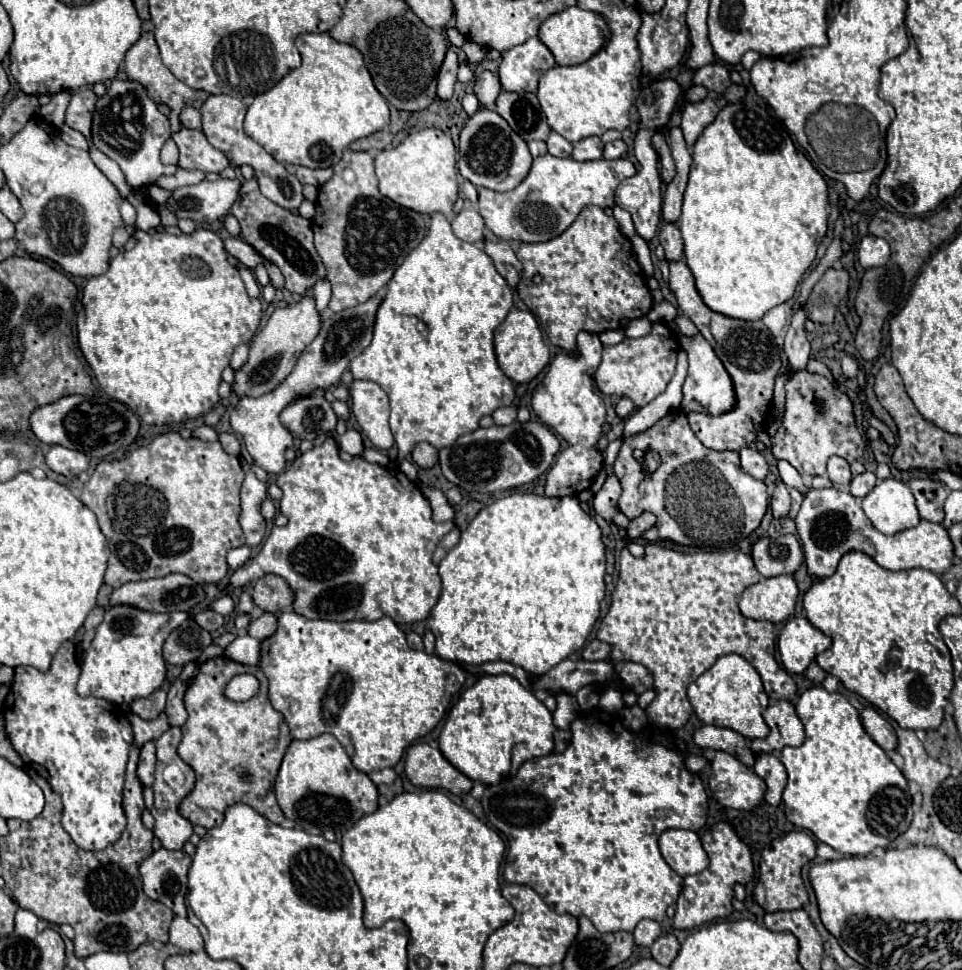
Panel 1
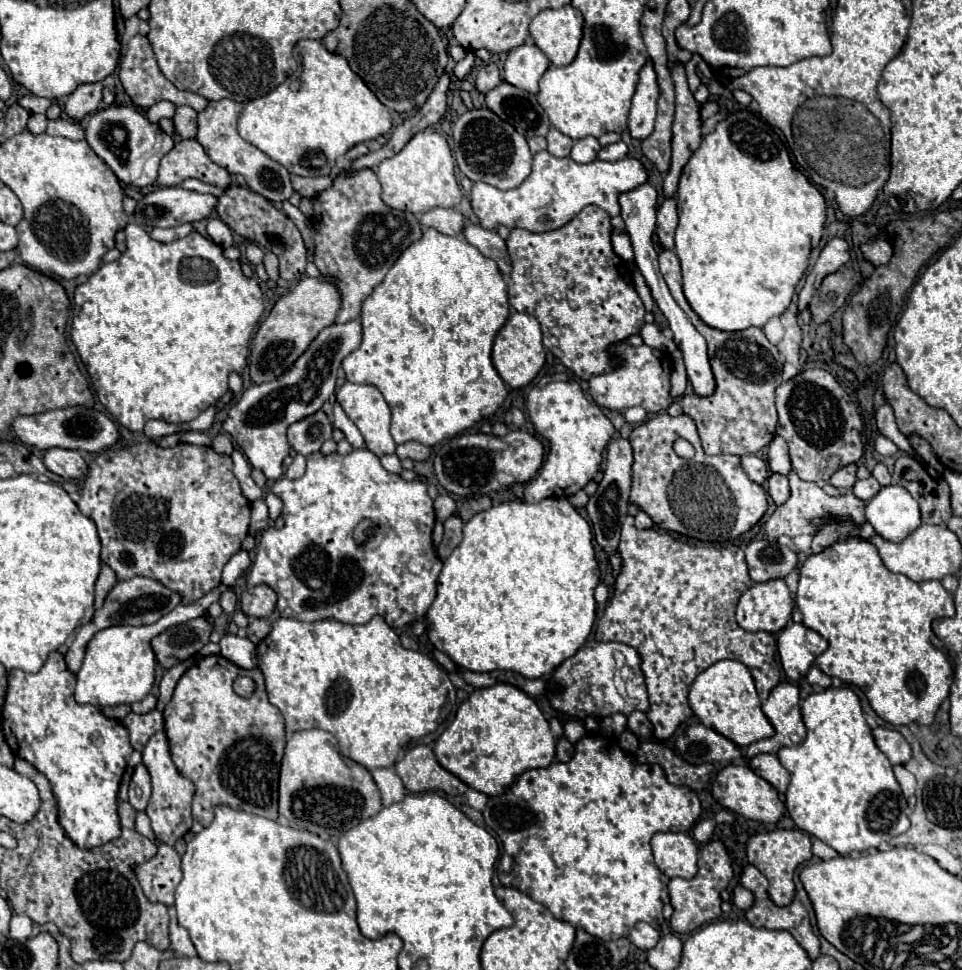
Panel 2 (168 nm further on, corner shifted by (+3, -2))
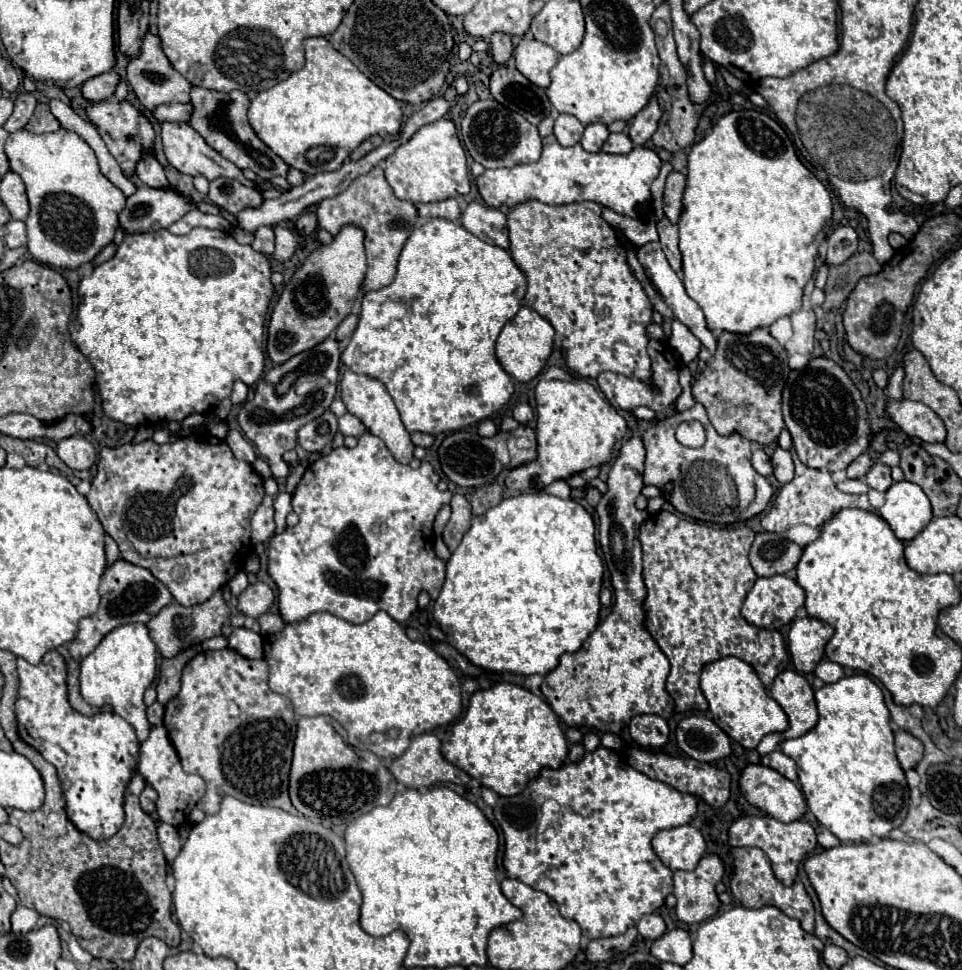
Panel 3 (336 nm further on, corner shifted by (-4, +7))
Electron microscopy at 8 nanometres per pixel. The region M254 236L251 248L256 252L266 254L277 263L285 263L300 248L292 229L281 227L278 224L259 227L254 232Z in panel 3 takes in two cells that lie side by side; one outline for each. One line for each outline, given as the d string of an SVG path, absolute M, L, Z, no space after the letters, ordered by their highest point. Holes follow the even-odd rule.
M273 224L275 233L275 249L272 259L277 263L285 263L295 255L296 250L300 248L292 229Z
M265 225L259 227L254 232L254 240L251 243L251 248L261 254L266 254L271 258L275 249L275 233L273 225Z

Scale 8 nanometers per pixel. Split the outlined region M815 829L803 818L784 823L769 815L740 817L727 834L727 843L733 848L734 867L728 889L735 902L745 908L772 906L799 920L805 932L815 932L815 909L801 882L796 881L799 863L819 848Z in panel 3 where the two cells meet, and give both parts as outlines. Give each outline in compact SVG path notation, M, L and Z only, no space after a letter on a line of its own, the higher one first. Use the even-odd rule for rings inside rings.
M761 814L736 820L728 830L727 843L731 847L760 848L771 862L777 880L790 887L796 881L799 863L819 848L816 835L813 826L803 818L784 823L772 816Z
M745 846L732 847L732 855L734 857L734 867L730 877L728 889L733 895L735 902L745 908L755 909L764 906L772 906L787 915L788 918L799 920L805 932L814 934L815 932L815 909L813 902L799 881L787 887L779 882L773 872L771 862L760 848Z

